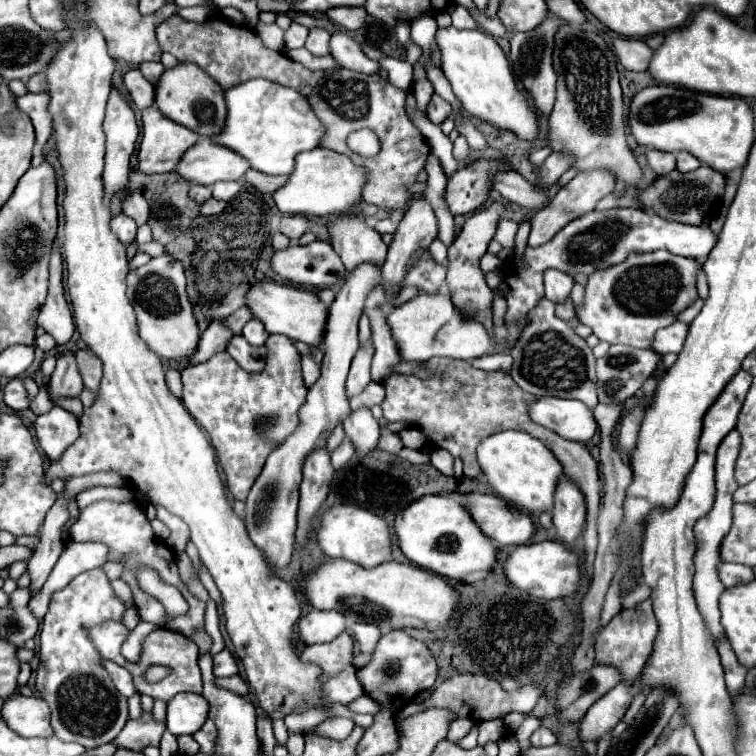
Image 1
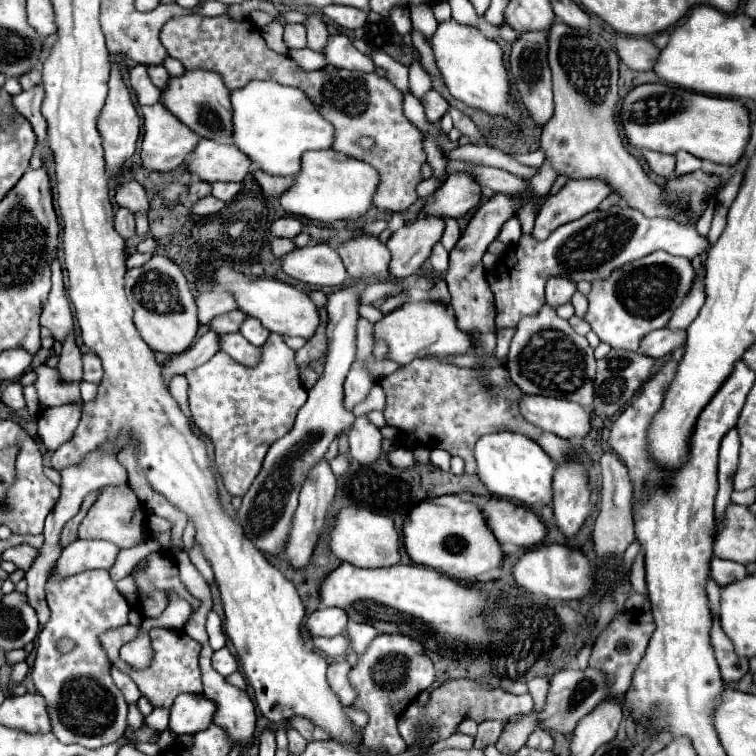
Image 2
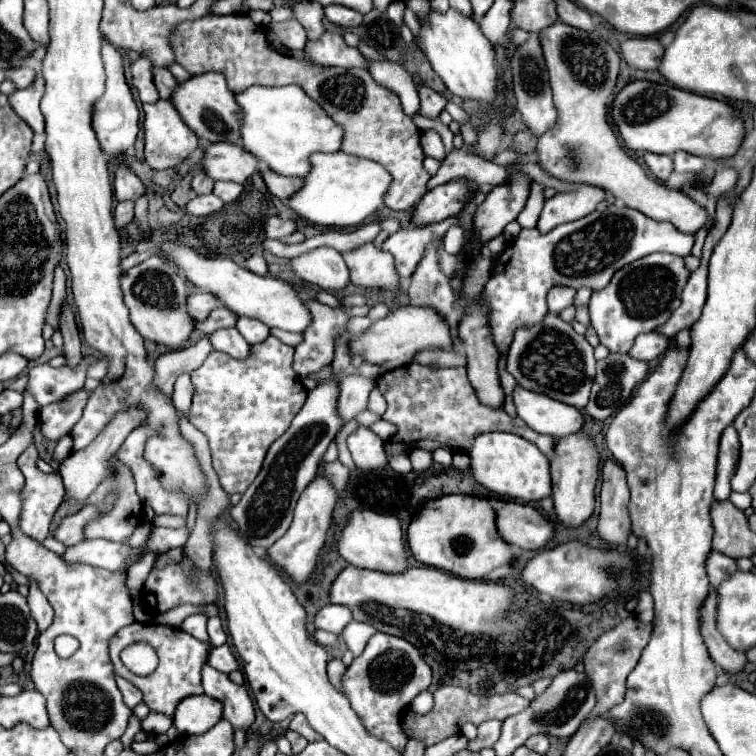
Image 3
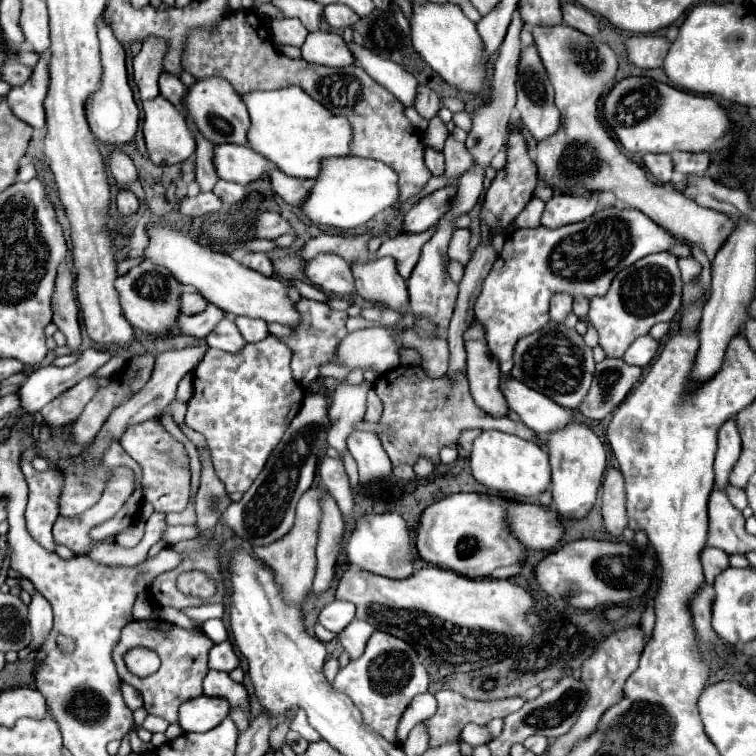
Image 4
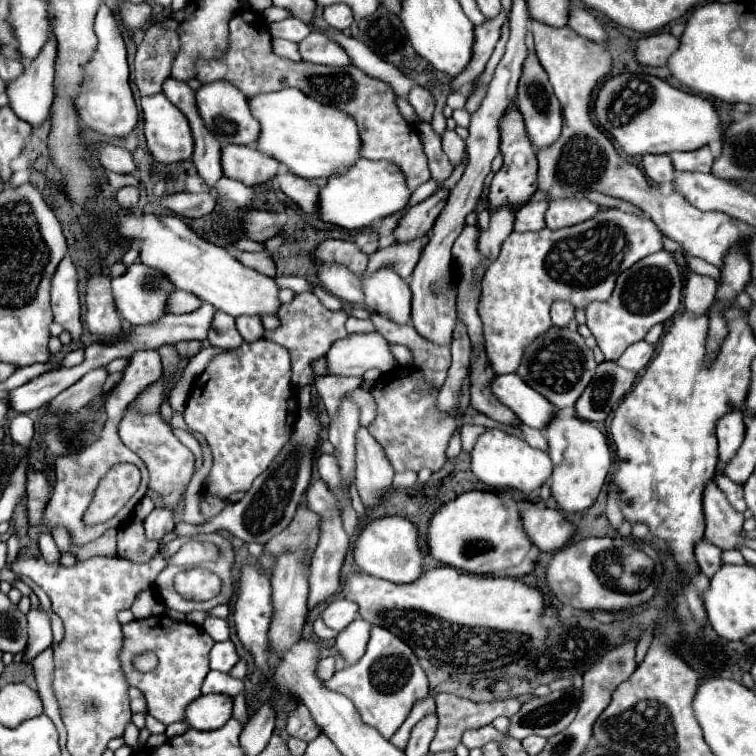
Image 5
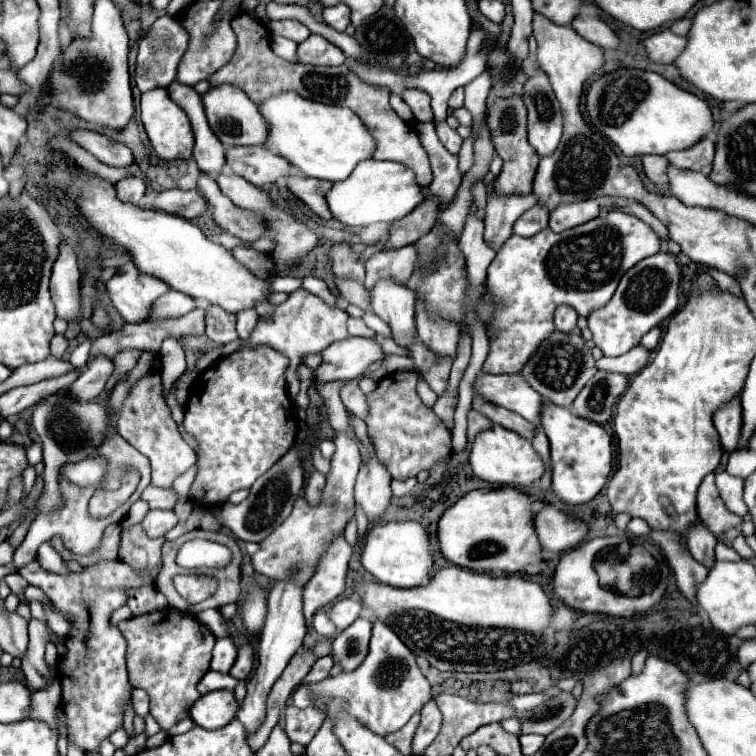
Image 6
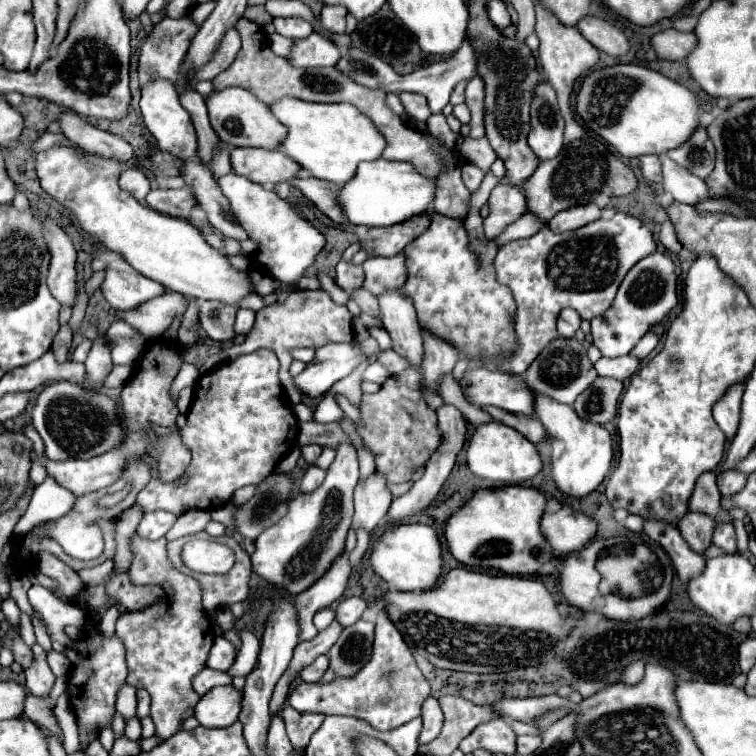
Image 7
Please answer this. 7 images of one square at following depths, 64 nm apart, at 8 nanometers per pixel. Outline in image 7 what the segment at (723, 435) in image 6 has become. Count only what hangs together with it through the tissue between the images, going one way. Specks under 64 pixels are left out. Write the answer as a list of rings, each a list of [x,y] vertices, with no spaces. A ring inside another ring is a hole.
[[[742,384],[732,386],[722,396],[722,400],[718,400],[716,406],[712,408],[714,420],[720,426],[720,430],[724,432],[728,442],[736,436],[736,430],[738,430],[738,424],[740,424],[740,398],[742,398],[742,392],[744,392]]]

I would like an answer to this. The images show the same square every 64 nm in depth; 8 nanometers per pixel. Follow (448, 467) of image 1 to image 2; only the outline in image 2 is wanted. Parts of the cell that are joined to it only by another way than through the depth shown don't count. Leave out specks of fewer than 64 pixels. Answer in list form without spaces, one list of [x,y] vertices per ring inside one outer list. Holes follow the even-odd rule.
[[[439,448],[432,449],[432,454],[430,454],[430,462],[446,472],[450,470],[451,458],[452,456],[447,451]]]

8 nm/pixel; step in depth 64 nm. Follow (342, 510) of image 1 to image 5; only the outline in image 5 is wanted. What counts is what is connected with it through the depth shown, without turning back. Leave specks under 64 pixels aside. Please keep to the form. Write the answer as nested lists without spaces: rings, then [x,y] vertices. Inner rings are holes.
[[[382,516],[368,522],[358,532],[352,550],[354,562],[362,572],[396,584],[408,584],[422,574],[422,554],[414,524],[402,516]]]

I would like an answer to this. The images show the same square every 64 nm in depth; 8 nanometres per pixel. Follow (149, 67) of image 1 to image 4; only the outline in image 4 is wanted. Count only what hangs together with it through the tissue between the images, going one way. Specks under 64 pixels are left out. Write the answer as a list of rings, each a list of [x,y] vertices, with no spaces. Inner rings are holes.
[[[162,72],[160,78],[158,78],[158,86],[160,86],[160,94],[162,94],[166,100],[170,100],[174,106],[182,108],[180,100],[182,100],[182,96],[184,96],[184,92],[186,92],[186,86],[180,82],[178,76],[174,76],[174,74],[170,74],[170,72]]]

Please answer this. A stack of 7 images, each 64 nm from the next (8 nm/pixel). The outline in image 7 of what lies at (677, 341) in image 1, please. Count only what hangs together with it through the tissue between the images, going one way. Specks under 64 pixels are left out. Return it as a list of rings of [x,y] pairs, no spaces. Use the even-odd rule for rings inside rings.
[[[620,356],[620,358],[600,358],[594,368],[600,376],[612,376],[618,380],[628,380],[630,376],[634,376],[640,368],[640,358],[636,356]]]

